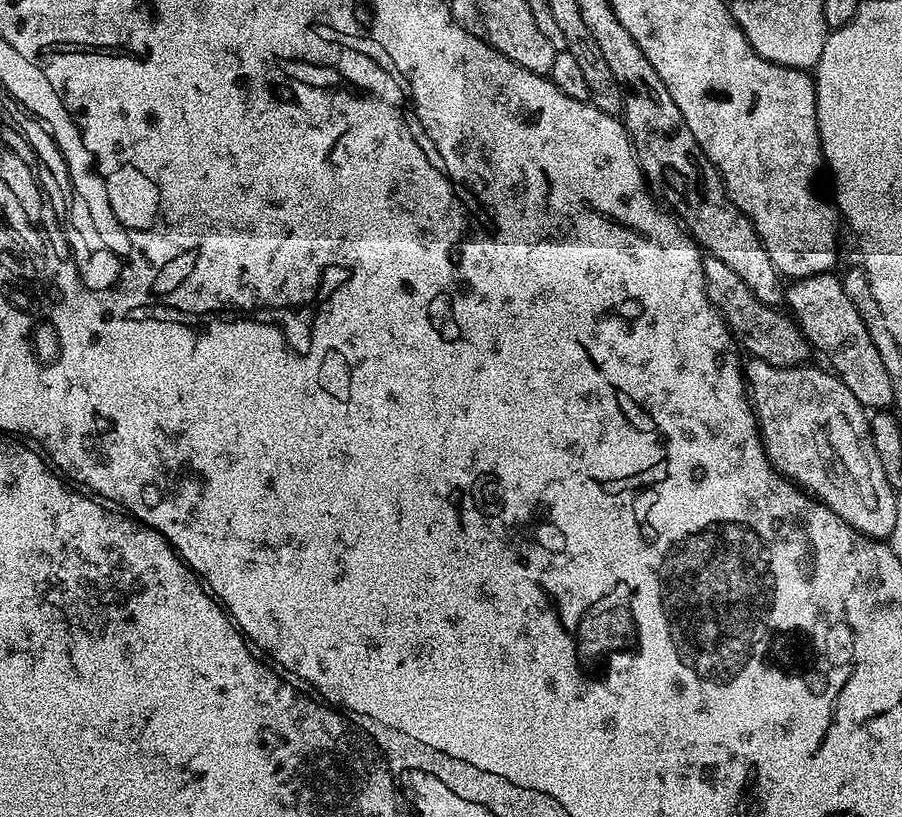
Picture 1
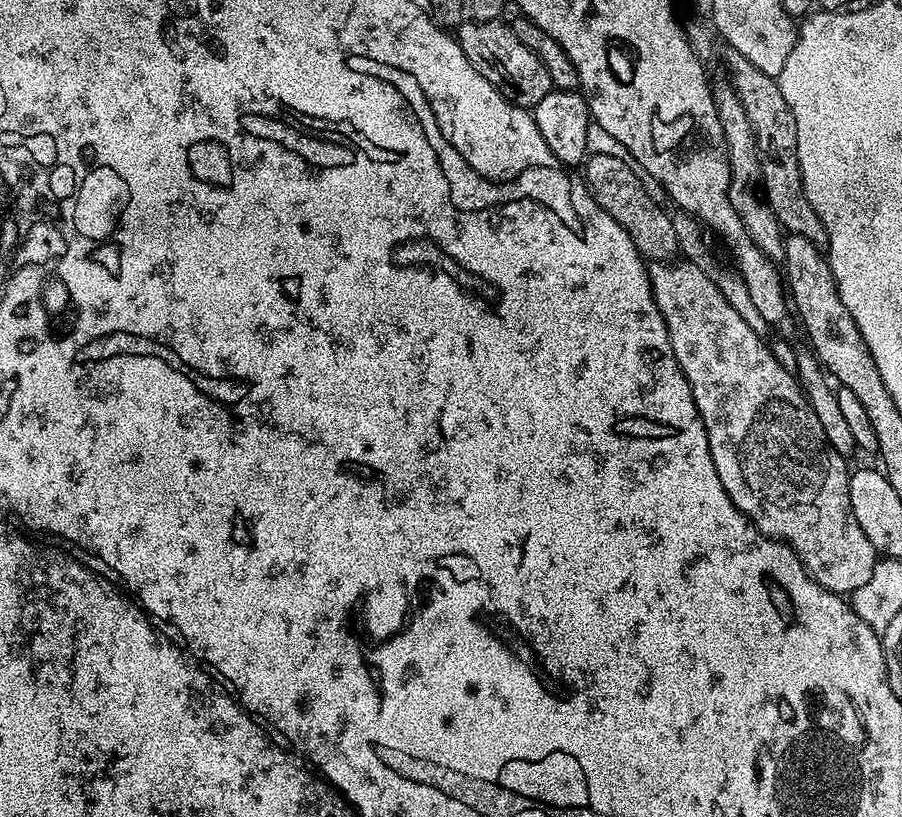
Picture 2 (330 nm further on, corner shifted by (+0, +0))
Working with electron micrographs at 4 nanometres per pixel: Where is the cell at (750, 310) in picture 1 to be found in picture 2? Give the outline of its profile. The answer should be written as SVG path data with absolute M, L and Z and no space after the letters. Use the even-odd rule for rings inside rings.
M593 151L582 165L586 191L630 234L640 256L650 262L668 262L679 253L679 232L673 225L671 213L664 210L653 196L639 184L641 173L623 155L611 156L608 152Z

